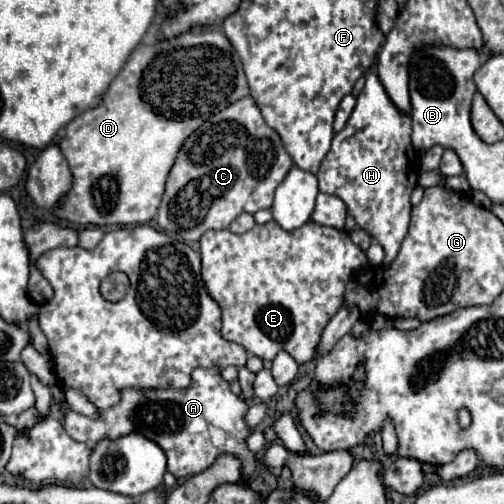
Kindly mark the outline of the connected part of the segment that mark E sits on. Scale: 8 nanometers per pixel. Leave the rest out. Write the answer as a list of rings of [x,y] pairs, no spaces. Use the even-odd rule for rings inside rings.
[[[318,194],[312,220],[292,232],[282,230],[274,220],[268,224],[256,224],[244,234],[234,234],[230,230],[208,230],[200,238],[202,256],[202,280],[212,300],[218,302],[222,310],[222,336],[230,342],[244,346],[246,352],[262,358],[274,360],[278,352],[288,352],[298,364],[310,362],[318,354],[318,344],[324,326],[344,304],[344,290],[352,274],[366,264],[366,254],[350,240],[348,232],[336,230],[336,226],[326,224],[324,216],[340,216],[346,212],[346,204],[338,196]]]

